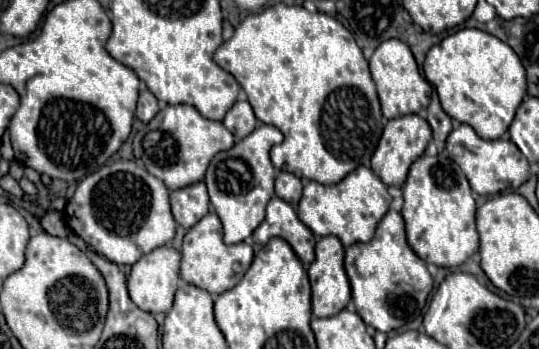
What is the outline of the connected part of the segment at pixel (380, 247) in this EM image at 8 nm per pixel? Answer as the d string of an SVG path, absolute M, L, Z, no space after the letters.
M396 210L386 212L370 242L346 248L344 270L350 280L356 312L368 326L380 332L390 332L418 318L432 290L432 276L428 274L424 260L420 260L408 246L404 220Z

